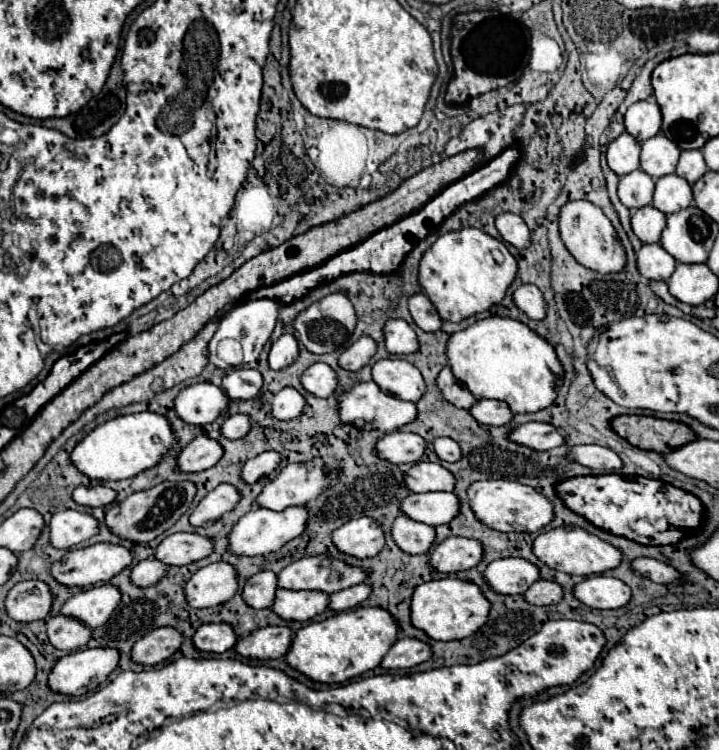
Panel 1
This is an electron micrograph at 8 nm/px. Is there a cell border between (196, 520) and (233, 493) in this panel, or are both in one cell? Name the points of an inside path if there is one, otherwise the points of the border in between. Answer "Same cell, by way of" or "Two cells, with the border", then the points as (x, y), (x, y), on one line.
Same cell, by way of (217, 494)

